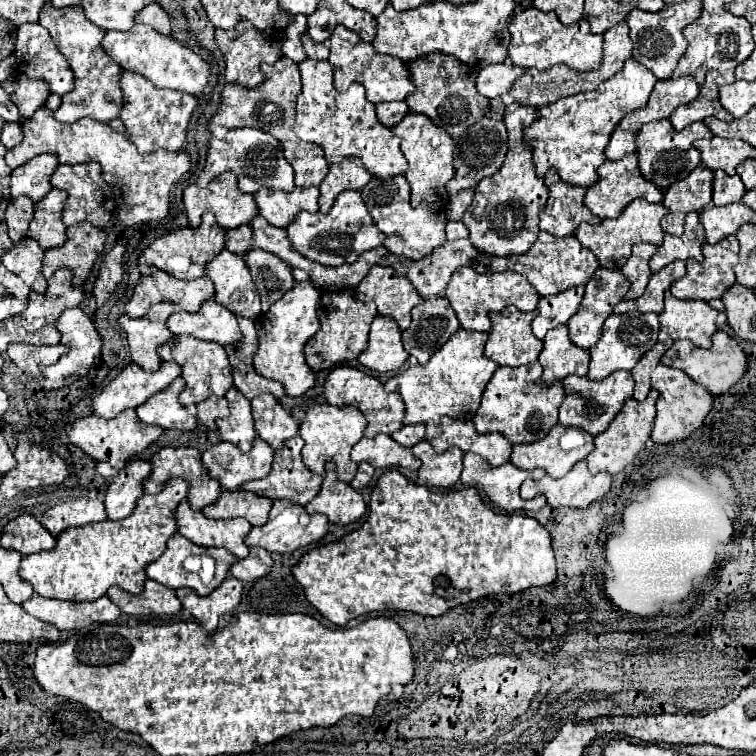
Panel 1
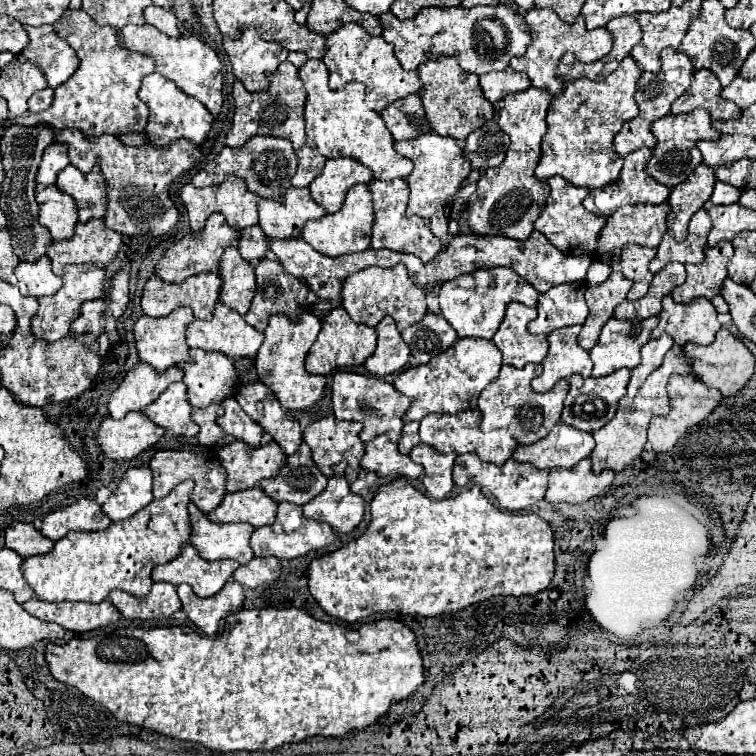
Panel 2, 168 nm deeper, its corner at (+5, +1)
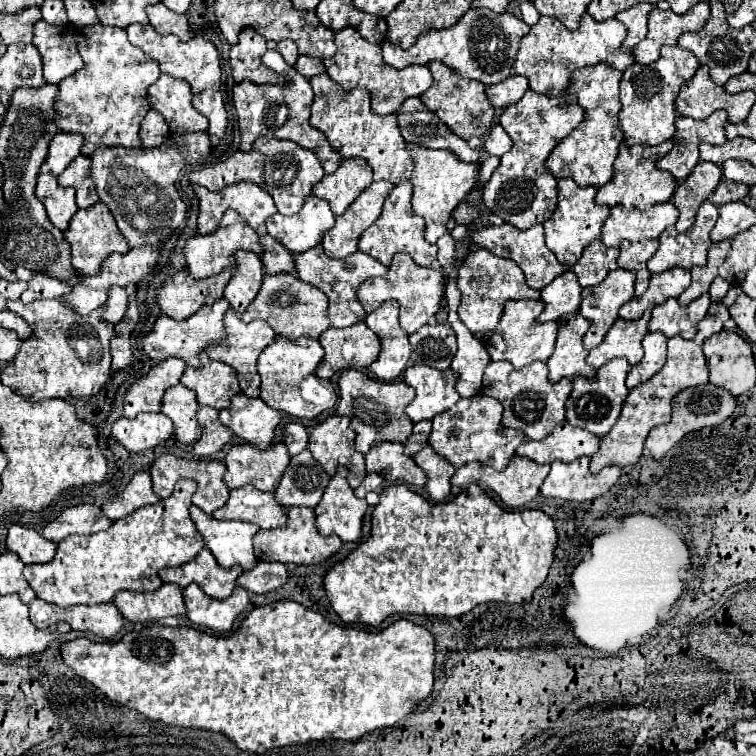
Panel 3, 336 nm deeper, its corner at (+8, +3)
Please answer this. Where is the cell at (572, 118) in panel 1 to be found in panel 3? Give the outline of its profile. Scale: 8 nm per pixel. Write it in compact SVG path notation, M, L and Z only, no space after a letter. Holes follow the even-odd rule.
M596 64L588 68L580 68L574 72L568 94L576 96L580 106L586 110L584 122L564 138L550 154L546 166L552 176L570 178L578 186L604 186L612 178L612 164L618 156L618 142L624 140L618 112L620 112L620 98L618 98L618 82L622 72L616 72L608 64Z

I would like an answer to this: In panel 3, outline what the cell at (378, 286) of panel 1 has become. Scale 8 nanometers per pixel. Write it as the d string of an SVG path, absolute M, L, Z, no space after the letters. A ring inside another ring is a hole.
M396 254L384 276L370 278L358 288L358 300L366 312L376 310L386 300L396 300L400 304L400 326L410 334L416 332L420 326L428 324L428 320L440 310L442 298L444 298L442 270L416 266L408 254Z

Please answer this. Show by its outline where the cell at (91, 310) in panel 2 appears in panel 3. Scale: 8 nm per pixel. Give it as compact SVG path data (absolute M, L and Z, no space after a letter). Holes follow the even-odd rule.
M112 286L110 288L110 298L106 302L106 312L104 312L104 320L116 324L124 318L126 314L126 308L128 308L128 294L124 288L120 286Z

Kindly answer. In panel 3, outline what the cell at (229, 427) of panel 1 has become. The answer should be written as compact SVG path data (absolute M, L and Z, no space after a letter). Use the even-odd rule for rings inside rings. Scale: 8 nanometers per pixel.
M240 394L232 398L228 410L220 412L220 420L252 446L268 448L276 436L276 426L282 420L282 412L270 408L262 398L248 398Z

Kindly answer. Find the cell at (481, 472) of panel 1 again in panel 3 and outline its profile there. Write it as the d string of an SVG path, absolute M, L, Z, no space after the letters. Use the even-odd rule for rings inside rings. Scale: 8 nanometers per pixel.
M514 456L504 472L496 472L494 468L488 468L484 464L466 464L466 466L460 466L456 470L456 474L452 476L450 482L452 482L452 486L478 484L484 490L490 490L492 494L496 494L502 504L506 504L510 508L522 508L522 506L526 506L528 502L532 502L540 494L540 486L544 482L544 478L548 476L548 472L550 472L550 466L548 464L540 466L540 464L536 464L536 462L528 460L528 458Z

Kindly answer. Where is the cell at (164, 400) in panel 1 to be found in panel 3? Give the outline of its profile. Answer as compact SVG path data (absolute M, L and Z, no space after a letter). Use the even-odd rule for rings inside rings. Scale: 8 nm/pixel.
M178 384L168 388L162 400L162 414L174 422L174 434L184 444L194 444L202 436L202 426L196 420L198 402L192 390Z

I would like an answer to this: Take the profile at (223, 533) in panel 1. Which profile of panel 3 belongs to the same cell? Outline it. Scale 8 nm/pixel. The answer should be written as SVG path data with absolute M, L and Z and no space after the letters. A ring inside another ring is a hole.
M196 506L190 508L190 516L220 566L242 566L244 570L252 570L252 566L256 566L258 560L252 552L252 538L260 530L256 524L222 522Z

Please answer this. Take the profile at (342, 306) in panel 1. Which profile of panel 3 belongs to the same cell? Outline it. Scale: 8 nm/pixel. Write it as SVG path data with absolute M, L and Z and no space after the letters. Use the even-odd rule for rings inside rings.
M364 322L348 328L330 328L320 336L320 344L326 356L316 374L326 380L348 368L368 368L380 354L380 338Z

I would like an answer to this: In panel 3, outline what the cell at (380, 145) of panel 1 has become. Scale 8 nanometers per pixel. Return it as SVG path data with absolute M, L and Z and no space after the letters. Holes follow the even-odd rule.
M328 74L316 76L316 80L310 80L310 84L314 88L310 124L326 134L328 142L342 158L364 158L374 172L374 180L400 184L414 176L414 160L406 150L406 140L400 134L396 114L380 116L372 112L366 88L360 86L352 92L344 92Z

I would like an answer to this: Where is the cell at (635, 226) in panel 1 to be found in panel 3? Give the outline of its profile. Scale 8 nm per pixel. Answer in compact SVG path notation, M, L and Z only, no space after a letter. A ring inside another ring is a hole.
M672 202L654 204L646 210L626 210L624 206L612 206L610 216L602 226L602 242L606 246L620 246L622 240L638 242L646 238L658 238L664 228L674 226L678 210Z

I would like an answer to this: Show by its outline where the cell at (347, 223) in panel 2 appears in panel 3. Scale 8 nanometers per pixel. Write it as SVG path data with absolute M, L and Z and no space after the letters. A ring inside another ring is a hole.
M374 182L368 192L362 192L354 200L352 208L336 218L336 226L332 228L332 232L324 234L324 252L332 258L344 258L348 254L354 254L358 238L370 224L378 220L378 216L382 214L382 204L392 188L394 184L390 182Z

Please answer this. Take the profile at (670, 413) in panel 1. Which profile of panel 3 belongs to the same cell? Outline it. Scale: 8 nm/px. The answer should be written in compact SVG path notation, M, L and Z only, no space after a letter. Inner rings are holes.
M710 382L704 384L704 386L686 388L686 390L678 392L676 398L672 400L672 420L666 426L652 428L652 432L648 434L648 438L646 438L646 450L652 454L652 458L660 460L686 434L702 430L702 428L714 428L714 426L722 424L726 418L730 418L734 410L736 410L736 398L726 388L714 386Z

